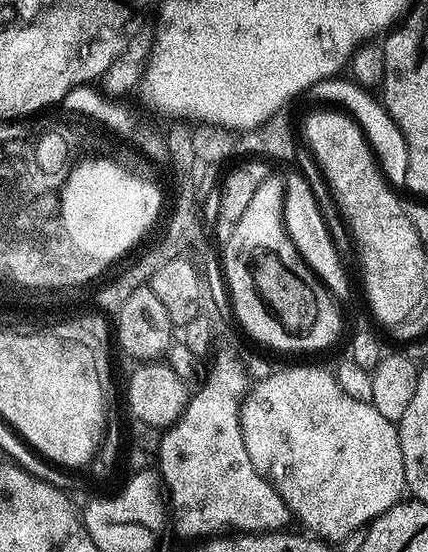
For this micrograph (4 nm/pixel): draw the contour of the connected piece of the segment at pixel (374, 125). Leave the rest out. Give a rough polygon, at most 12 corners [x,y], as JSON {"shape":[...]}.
{"shape":[[329,77],[305,92],[360,126],[390,186],[404,188],[407,145],[372,92]]}

